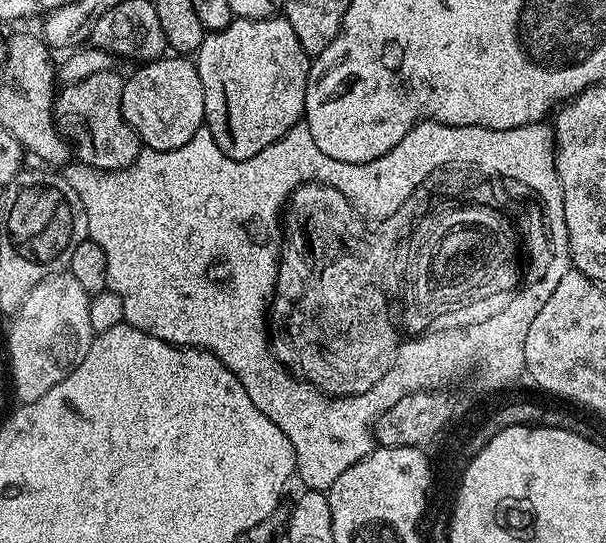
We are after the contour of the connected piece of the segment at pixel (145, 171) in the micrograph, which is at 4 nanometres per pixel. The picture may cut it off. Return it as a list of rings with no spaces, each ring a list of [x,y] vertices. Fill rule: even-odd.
[[[305,121],[292,125],[292,129],[288,129],[288,133],[284,133],[284,137],[280,137],[280,141],[276,141],[272,145],[268,145],[264,149],[260,149],[260,153],[256,153],[250,159],[233,159],[224,154],[224,152],[216,145],[216,141],[212,137],[212,133],[208,130],[198,131],[192,137],[192,141],[188,141],[184,145],[180,145],[180,149],[168,149],[167,151],[152,151],[149,149],[139,150],[136,161],[132,161],[130,167],[125,167],[123,171],[99,171],[97,167],[91,167],[89,163],[74,161],[70,168],[64,171],[67,181],[72,185],[72,189],[76,189],[76,193],[80,197],[80,201],[86,210],[86,220],[88,221],[88,229],[86,230],[88,238],[94,243],[100,245],[100,249],[104,249],[104,257],[108,261],[108,273],[106,281],[109,290],[117,293],[120,301],[124,305],[124,320],[131,323],[136,329],[146,331],[152,337],[160,337],[166,343],[175,343],[178,347],[199,347],[202,350],[210,351],[218,360],[224,364],[232,374],[240,381],[240,385],[244,385],[244,393],[248,393],[248,397],[252,397],[252,405],[256,405],[256,409],[260,409],[260,413],[264,413],[264,417],[268,417],[268,421],[272,421],[272,425],[276,425],[280,429],[280,433],[284,433],[284,437],[288,437],[288,441],[294,450],[294,466],[296,468],[297,482],[302,482],[303,488],[329,492],[330,487],[336,481],[336,477],[340,477],[340,473],[344,473],[344,469],[348,469],[352,465],[356,465],[356,461],[360,461],[364,456],[370,454],[376,446],[376,440],[373,433],[373,425],[378,417],[383,414],[389,407],[395,404],[395,400],[399,399],[399,395],[414,387],[425,386],[426,384],[438,383],[439,379],[445,379],[459,375],[459,372],[466,371],[467,368],[477,367],[484,369],[484,377],[496,378],[509,375],[516,375],[520,371],[521,364],[521,346],[520,341],[523,340],[523,334],[527,329],[526,323],[529,317],[534,314],[530,301],[524,301],[524,297],[516,297],[516,301],[511,303],[503,303],[500,307],[500,318],[495,317],[493,321],[480,325],[478,322],[471,322],[470,327],[470,343],[446,343],[450,339],[450,335],[446,331],[436,331],[430,329],[423,334],[424,341],[414,341],[414,355],[400,355],[398,357],[397,367],[394,371],[390,371],[386,379],[382,379],[382,383],[378,383],[373,391],[368,395],[362,395],[359,399],[344,403],[328,403],[323,402],[314,391],[302,384],[290,383],[290,379],[286,378],[279,367],[275,366],[274,360],[270,359],[270,355],[266,353],[264,347],[264,335],[262,335],[262,309],[264,309],[264,299],[270,295],[272,291],[272,281],[274,281],[274,255],[278,249],[278,223],[276,223],[276,211],[278,205],[285,203],[296,188],[302,183],[317,182],[327,183],[333,188],[340,189],[348,197],[348,201],[358,210],[365,218],[371,221],[380,219],[388,219],[392,213],[396,213],[396,209],[400,209],[400,205],[404,205],[404,201],[408,201],[408,197],[412,197],[415,189],[423,186],[433,171],[438,171],[441,167],[449,168],[451,165],[460,165],[464,161],[474,159],[474,163],[483,163],[483,166],[490,167],[493,172],[503,172],[505,175],[514,176],[529,183],[531,187],[538,188],[538,192],[543,194],[543,198],[547,199],[548,205],[555,211],[561,208],[564,203],[564,193],[560,185],[560,177],[556,173],[556,165],[554,164],[554,132],[545,122],[533,123],[532,125],[520,125],[516,129],[488,129],[487,127],[477,127],[476,125],[460,125],[453,127],[447,123],[432,123],[423,121],[417,123],[404,139],[398,145],[392,145],[392,149],[388,149],[388,153],[384,153],[380,157],[376,157],[374,161],[367,163],[349,163],[348,161],[340,161],[336,157],[328,157],[321,149],[320,145],[316,145],[316,141],[312,141],[312,133],[308,129]]]

